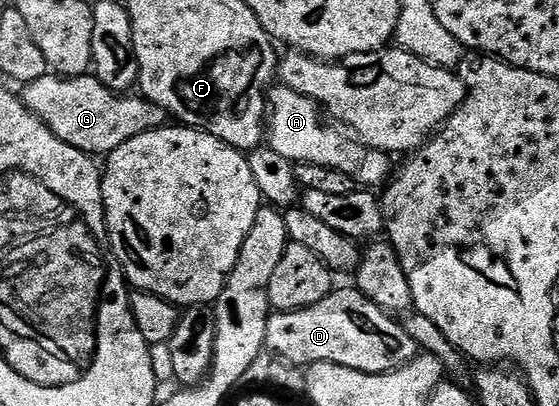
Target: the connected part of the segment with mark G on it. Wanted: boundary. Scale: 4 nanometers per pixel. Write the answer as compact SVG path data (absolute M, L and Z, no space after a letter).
M50 75L43 79L35 79L35 83L24 86L23 100L25 106L35 114L63 143L71 143L79 151L90 155L108 155L114 153L123 143L135 139L135 135L143 135L152 129L162 128L166 124L167 114L155 103L145 100L140 95L126 95L124 93L113 93L105 86L101 80L92 75L83 77L62 77L60 75Z

